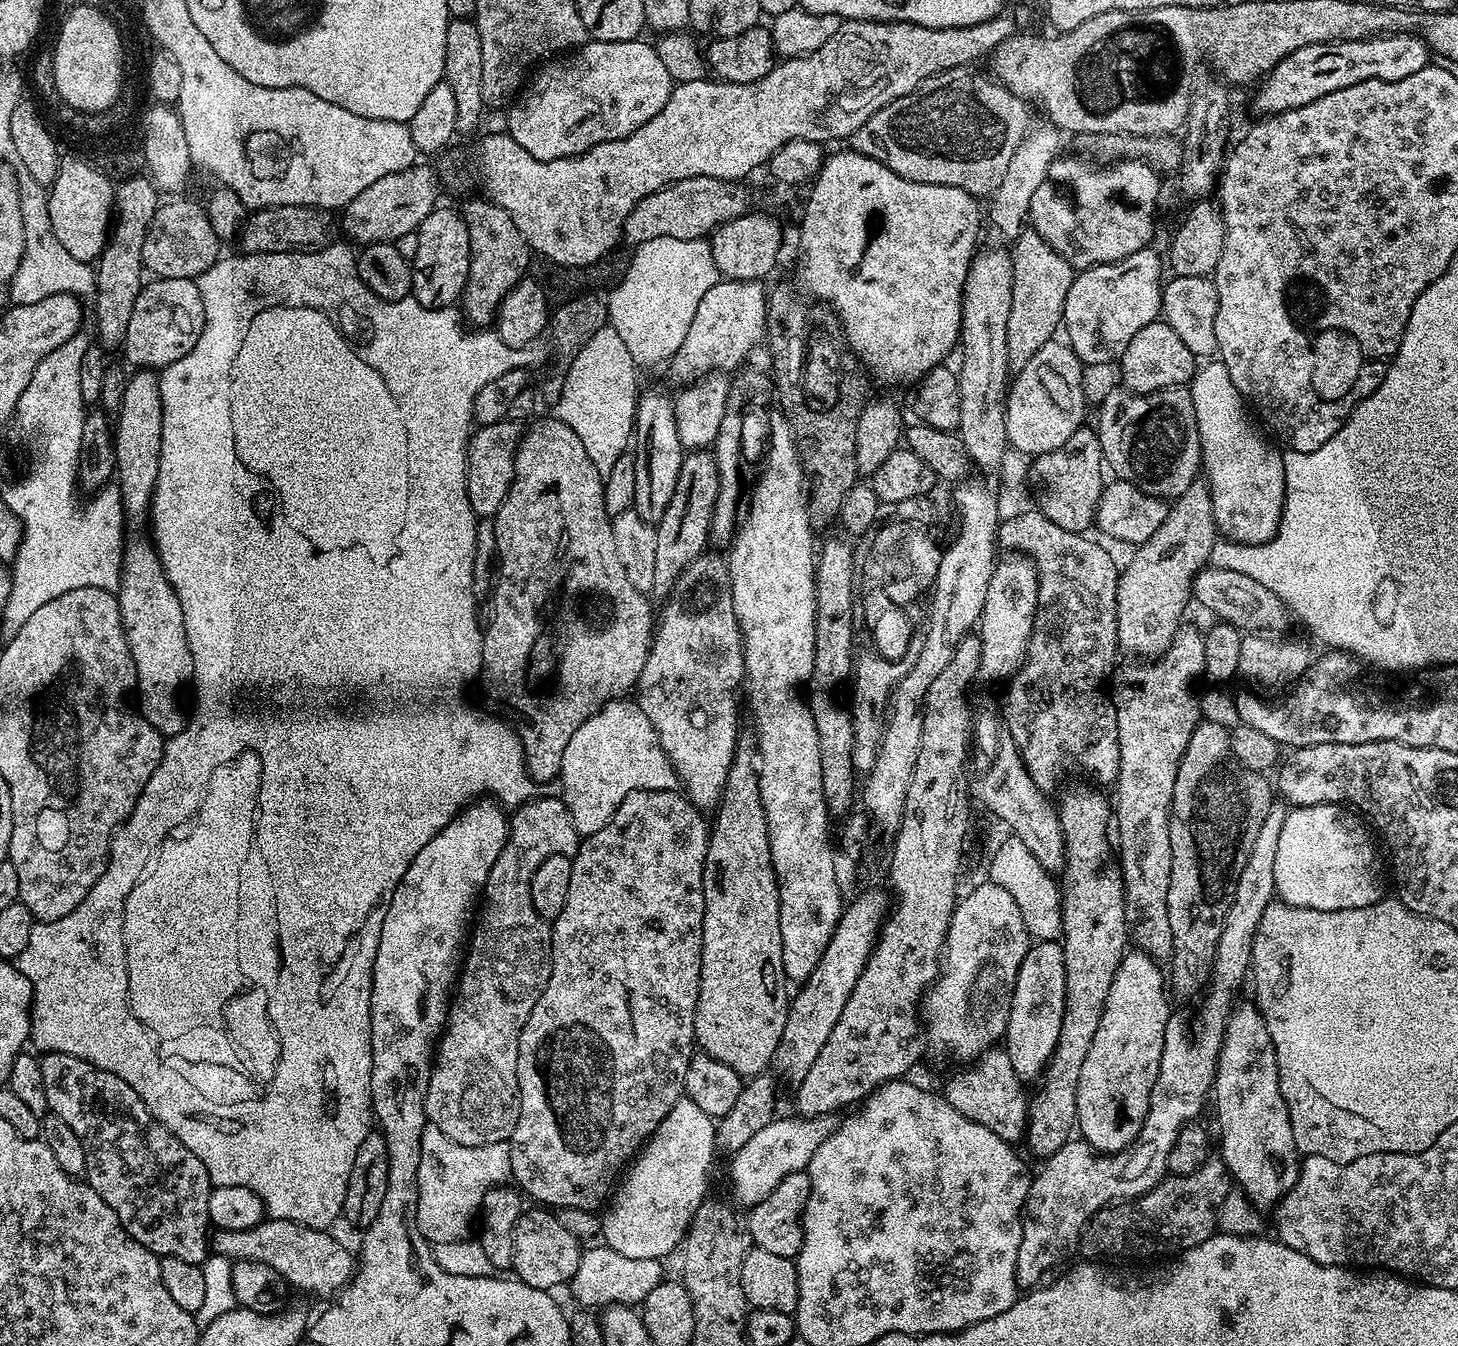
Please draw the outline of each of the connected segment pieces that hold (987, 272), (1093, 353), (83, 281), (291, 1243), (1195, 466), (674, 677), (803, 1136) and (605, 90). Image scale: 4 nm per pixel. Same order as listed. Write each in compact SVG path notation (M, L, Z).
M988 248L984 253L977 253L968 268L967 282L964 284L963 322L961 324L962 372L958 374L960 385L960 422L958 435L966 446L969 460L979 470L999 471L1002 458L1009 449L1007 420L1007 397L1009 362L1009 346L1006 342L1007 323L1010 318L1013 290L1013 266L1009 249Z
M1149 246L1138 250L1134 254L1130 254L1130 258L1122 258L1113 264L1103 264L1102 266L1094 266L1093 268L1085 268L1077 271L1072 278L1072 285L1070 286L1070 294L1066 294L1066 306L1064 307L1064 319L1062 321L1063 331L1068 331L1067 343L1075 350L1077 358L1085 365L1091 364L1108 364L1119 361L1120 355L1126 350L1126 346L1130 346L1130 342L1136 334L1144 326L1150 326L1157 323L1158 317L1162 312L1162 305L1164 302L1164 289L1162 287L1162 279L1160 280L1160 264L1162 268L1162 256L1155 252L1155 247Z
M20 168L15 173L19 186L20 209L23 216L24 230L24 253L28 256L36 256L40 264L40 276L50 276L50 284L62 284L66 291L72 295L86 298L95 293L96 273L95 269L87 262L73 258L72 255L62 247L62 242L54 234L50 221L50 212L47 191L38 183L32 174L25 168Z
M264 1218L260 1224L254 1225L250 1229L244 1229L241 1232L217 1231L211 1237L210 1244L215 1254L227 1256L232 1262L237 1260L262 1262L266 1266L270 1266L270 1270L274 1270L281 1281L289 1280L296 1288L313 1292L316 1296L329 1296L329 1298L332 1298L352 1279L354 1260L352 1264L351 1254L334 1237L328 1235L332 1234L319 1228L308 1228L304 1224L296 1224L292 1220Z
M1117 386L1113 392L1105 394L1100 404L1098 435L1106 453L1107 467L1111 471L1113 468L1119 479L1129 480L1141 492L1161 498L1175 498L1188 489L1190 482L1198 479L1202 468L1200 435L1192 394L1187 387L1164 388L1161 392L1130 392L1123 386Z
M701 554L696 560L691 560L688 567L680 577L676 579L676 585L673 586L671 592L668 593L663 601L664 609L659 609L658 623L654 628L652 638L652 647L648 649L648 657L646 658L646 666L642 666L642 674L638 683L638 703L640 709L646 714L646 718L650 718L650 722L654 726L654 730L660 738L660 745L664 747L668 753L668 759L672 761L673 768L676 769L676 775L685 784L687 795L693 804L701 810L711 809L713 806L719 805L720 798L724 794L724 783L728 777L728 771L732 766L732 759L736 754L736 737L742 731L742 725L736 721L736 700L732 695L736 692L736 687L745 683L744 678L744 638L740 635L740 620L736 616L736 606L732 601L732 585L730 583L730 573L725 557L708 556L709 554Z
M831 1115L793 1117L782 1120L774 1118L731 1157L732 1192L747 1206L756 1206L767 1201L779 1188L781 1180L796 1174L792 1172L803 1173L820 1143L834 1131Z
M644 38L622 42L589 39L571 54L549 59L535 76L540 89L525 104L513 103L507 109L507 135L512 136L522 150L534 154L534 158L539 160L575 156L589 152L593 146L607 140L624 140L664 109L674 87L671 74L666 66L662 66L662 58L658 58L655 47L647 44Z

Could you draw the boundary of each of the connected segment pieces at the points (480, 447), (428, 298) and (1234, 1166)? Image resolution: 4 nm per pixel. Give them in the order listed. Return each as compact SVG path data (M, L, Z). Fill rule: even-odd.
M512 418L485 424L477 427L471 433L468 441L466 486L468 487L470 506L476 512L477 517L495 517L496 511L508 497L512 480L516 477L516 448L520 445L521 435L522 428L519 428Z
M437 206L415 231L418 250L412 265L411 299L427 308L451 308L464 295L470 274L470 230L459 211Z
M1248 1002L1235 1009L1228 1021L1228 1031L1224 1037L1224 1050L1220 1053L1222 1075L1218 1080L1216 1096L1216 1120L1220 1123L1219 1159L1224 1161L1229 1177L1247 1194L1257 1209L1271 1209L1280 1203L1294 1186L1300 1173L1300 1160L1292 1133L1292 1123L1288 1117L1288 1107L1280 1093L1280 1075L1276 1064L1276 1047L1272 1035L1264 1025L1264 1015L1255 1003Z

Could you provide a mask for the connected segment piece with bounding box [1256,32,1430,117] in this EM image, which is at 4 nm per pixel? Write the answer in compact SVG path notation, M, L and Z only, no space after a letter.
M1411 32L1372 35L1364 40L1310 44L1282 58L1256 92L1256 108L1261 117L1306 106L1334 90L1354 86L1367 80L1401 80L1429 67L1430 49L1419 35Z

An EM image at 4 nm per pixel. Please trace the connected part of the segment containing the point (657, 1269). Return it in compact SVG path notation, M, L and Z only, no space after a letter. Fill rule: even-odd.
M607 1246L585 1247L580 1253L578 1270L570 1281L572 1296L588 1310L600 1310L610 1304L643 1305L645 1298L665 1279L664 1264L650 1258L626 1258Z

